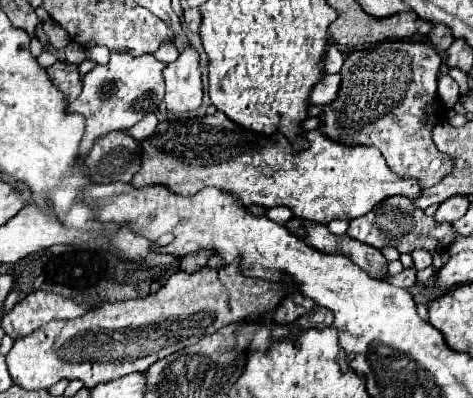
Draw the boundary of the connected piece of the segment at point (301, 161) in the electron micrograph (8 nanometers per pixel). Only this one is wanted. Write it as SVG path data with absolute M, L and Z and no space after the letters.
M215 112L203 118L161 120L147 140L141 140L141 168L131 180L133 188L165 186L191 196L205 186L233 194L241 206L287 206L295 218L329 224L331 220L353 220L369 212L377 202L403 194L421 196L413 178L399 178L373 146L345 146L329 140L321 130L305 132L311 148L293 154L285 136L257 136Z

